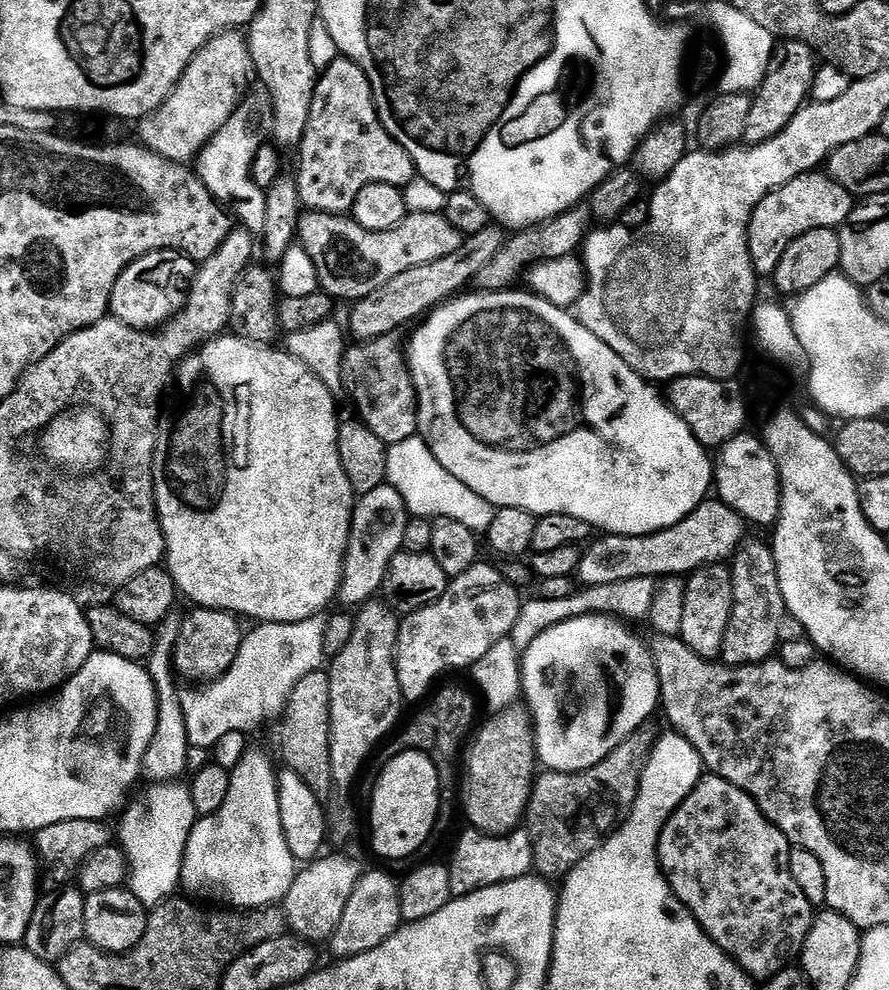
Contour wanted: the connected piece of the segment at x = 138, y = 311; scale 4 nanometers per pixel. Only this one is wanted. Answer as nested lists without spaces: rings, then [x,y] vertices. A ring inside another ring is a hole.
[[[151,252],[134,261],[118,278],[112,291],[110,312],[115,319],[132,328],[149,330],[167,325],[184,309],[192,286],[192,279],[198,271],[197,261],[182,252]]]

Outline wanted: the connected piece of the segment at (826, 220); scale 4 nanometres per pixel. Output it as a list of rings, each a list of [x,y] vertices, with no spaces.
[[[813,170],[786,182],[786,186],[776,188],[754,210],[748,223],[748,249],[757,277],[768,278],[778,266],[778,258],[806,230],[819,228],[839,229],[852,213],[854,197],[831,176],[820,170]]]

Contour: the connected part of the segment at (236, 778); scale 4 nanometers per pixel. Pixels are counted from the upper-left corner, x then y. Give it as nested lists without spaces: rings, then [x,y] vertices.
[[[249,750],[241,758],[240,765],[231,769],[230,775],[230,794],[226,794],[222,810],[218,810],[213,816],[199,817],[192,827],[192,833],[186,842],[186,854],[180,875],[183,891],[188,891],[189,893],[185,893],[197,901],[215,902],[232,910],[279,905],[290,886],[294,886],[298,862],[294,854],[290,854],[290,846],[286,846],[286,834],[282,834],[282,814],[278,810],[280,785],[277,769],[272,769],[266,753]]]

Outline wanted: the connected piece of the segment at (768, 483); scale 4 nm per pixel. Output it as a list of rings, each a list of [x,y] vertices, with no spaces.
[[[739,432],[718,449],[717,456],[720,457],[714,460],[714,492],[723,504],[730,506],[730,510],[737,512],[749,525],[757,524],[760,528],[771,529],[780,517],[780,475],[767,444],[759,435],[751,436],[750,432]]]

